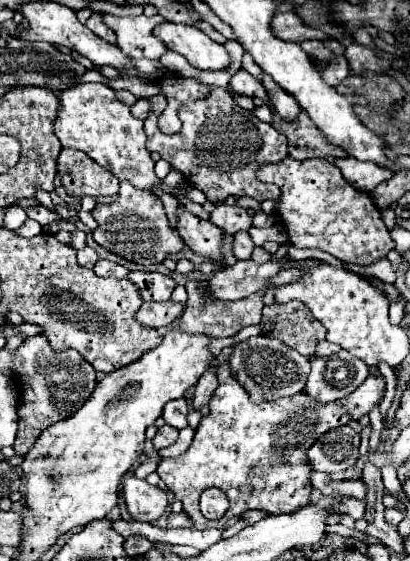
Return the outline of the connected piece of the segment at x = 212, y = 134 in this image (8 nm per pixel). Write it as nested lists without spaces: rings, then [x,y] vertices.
[[[213,87],[213,95],[205,101],[193,101],[181,105],[181,131],[165,135],[157,127],[157,119],[163,113],[165,99],[161,95],[151,97],[153,111],[145,121],[147,149],[159,153],[173,169],[181,171],[189,185],[205,193],[209,201],[225,201],[227,197],[253,197],[257,201],[279,199],[280,189],[269,183],[257,181],[255,171],[261,163],[275,163],[287,157],[287,137],[279,133],[271,123],[259,121],[251,111],[241,109],[227,89]]]

